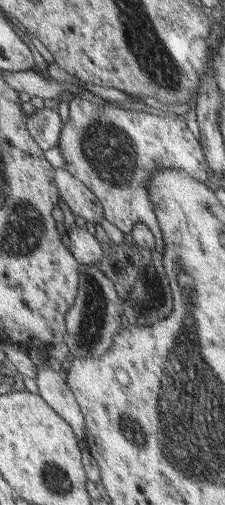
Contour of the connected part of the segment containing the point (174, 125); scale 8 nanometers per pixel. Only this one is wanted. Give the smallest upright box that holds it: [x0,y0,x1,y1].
[58,96,207,252]

